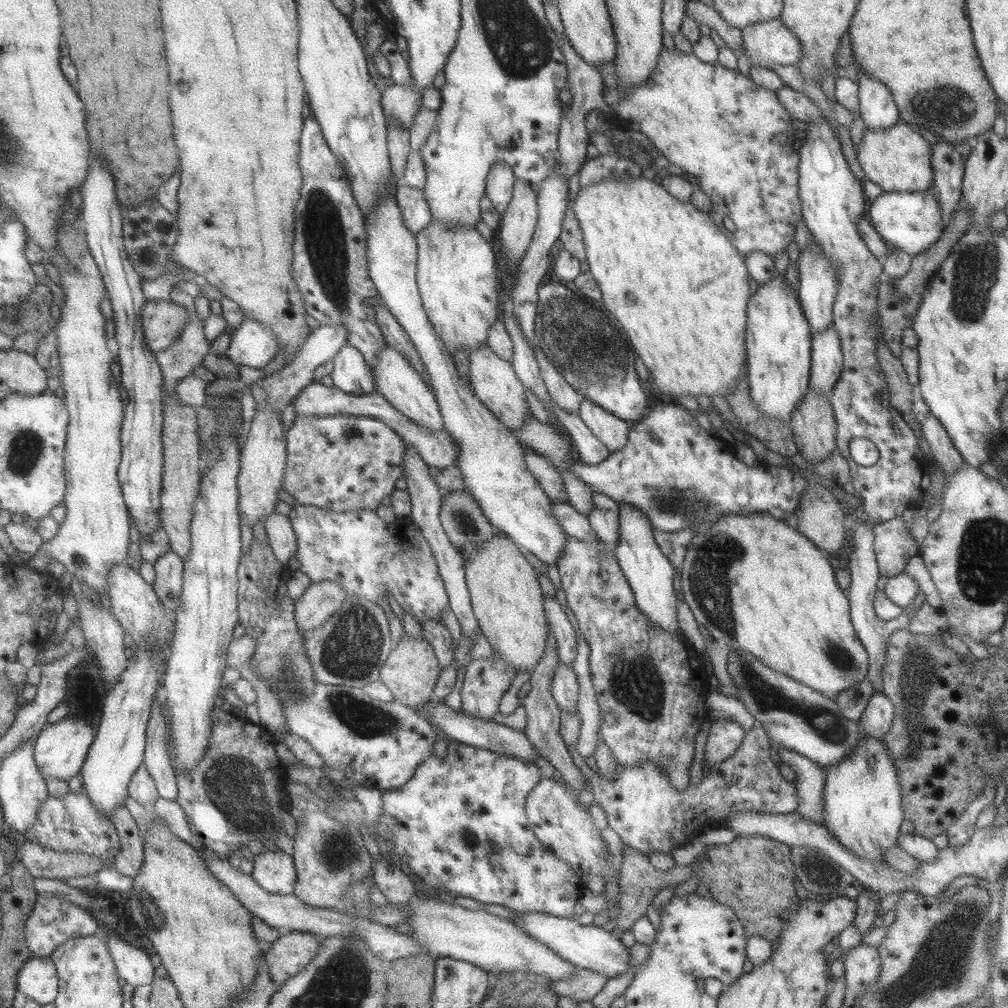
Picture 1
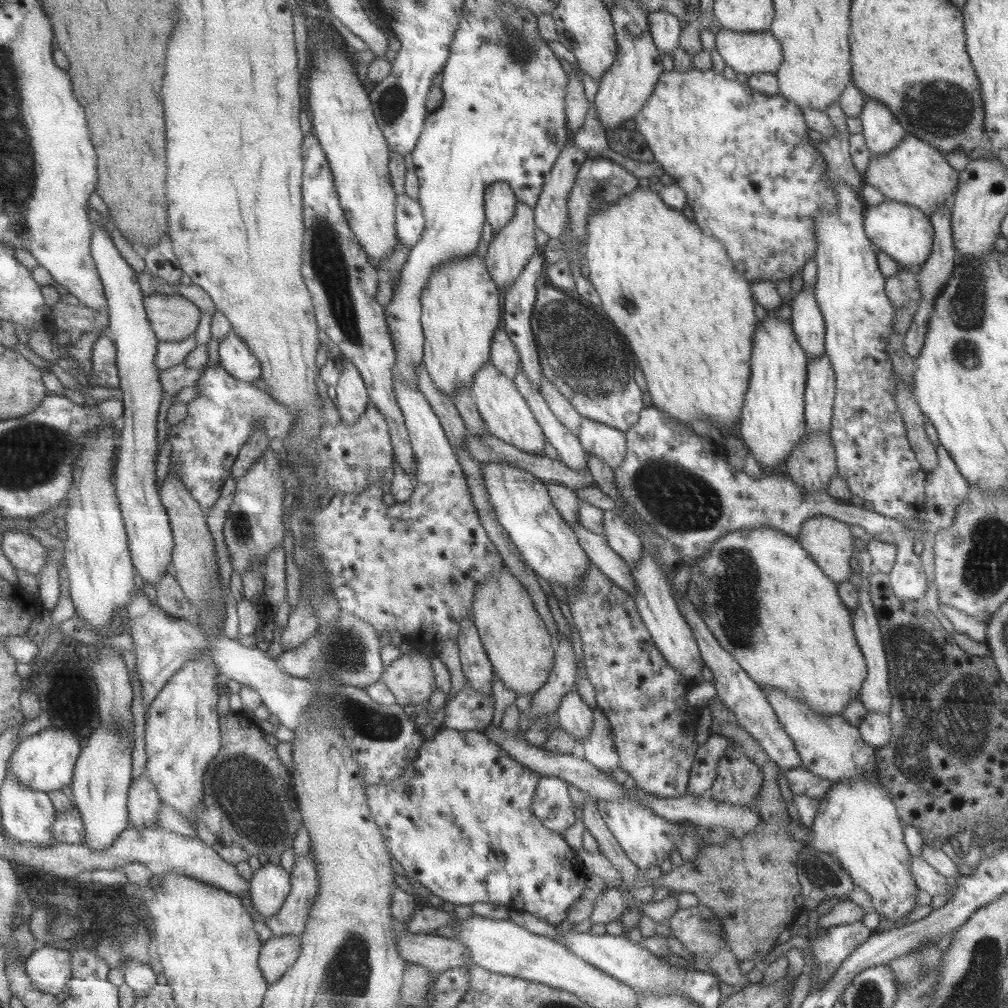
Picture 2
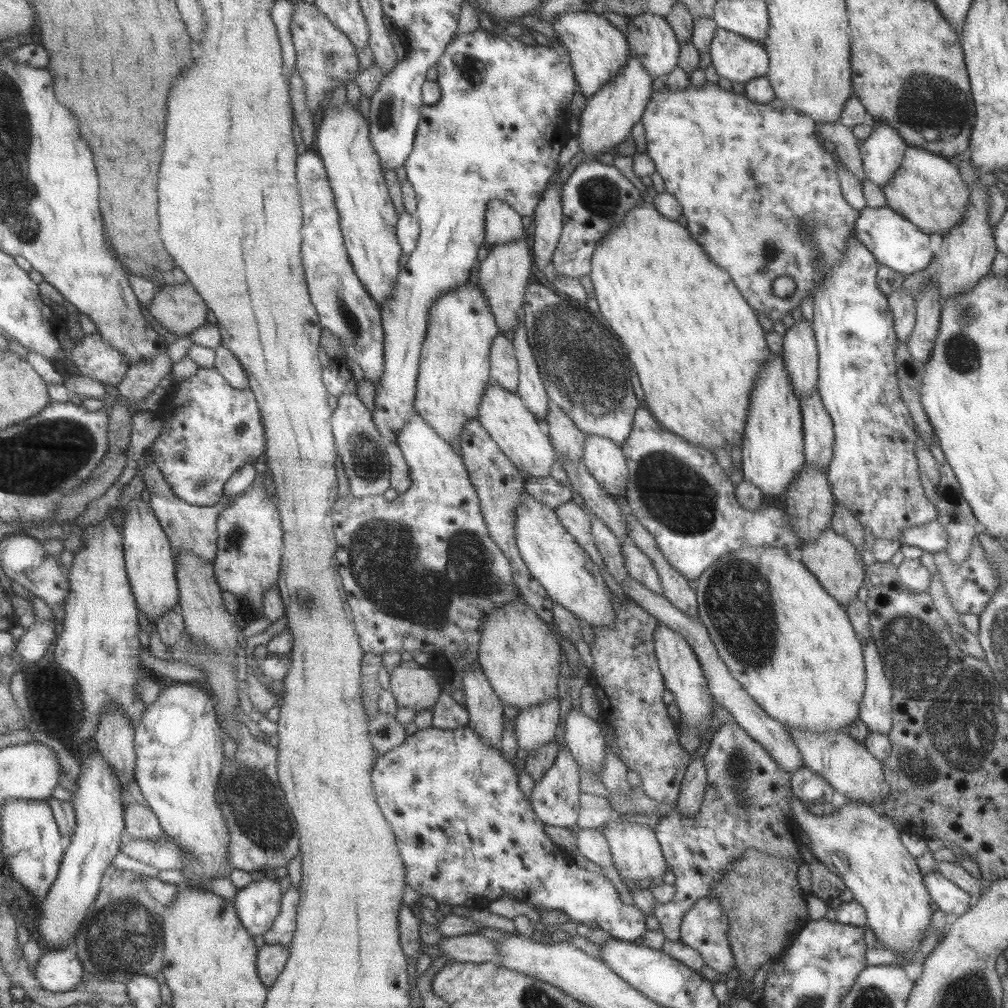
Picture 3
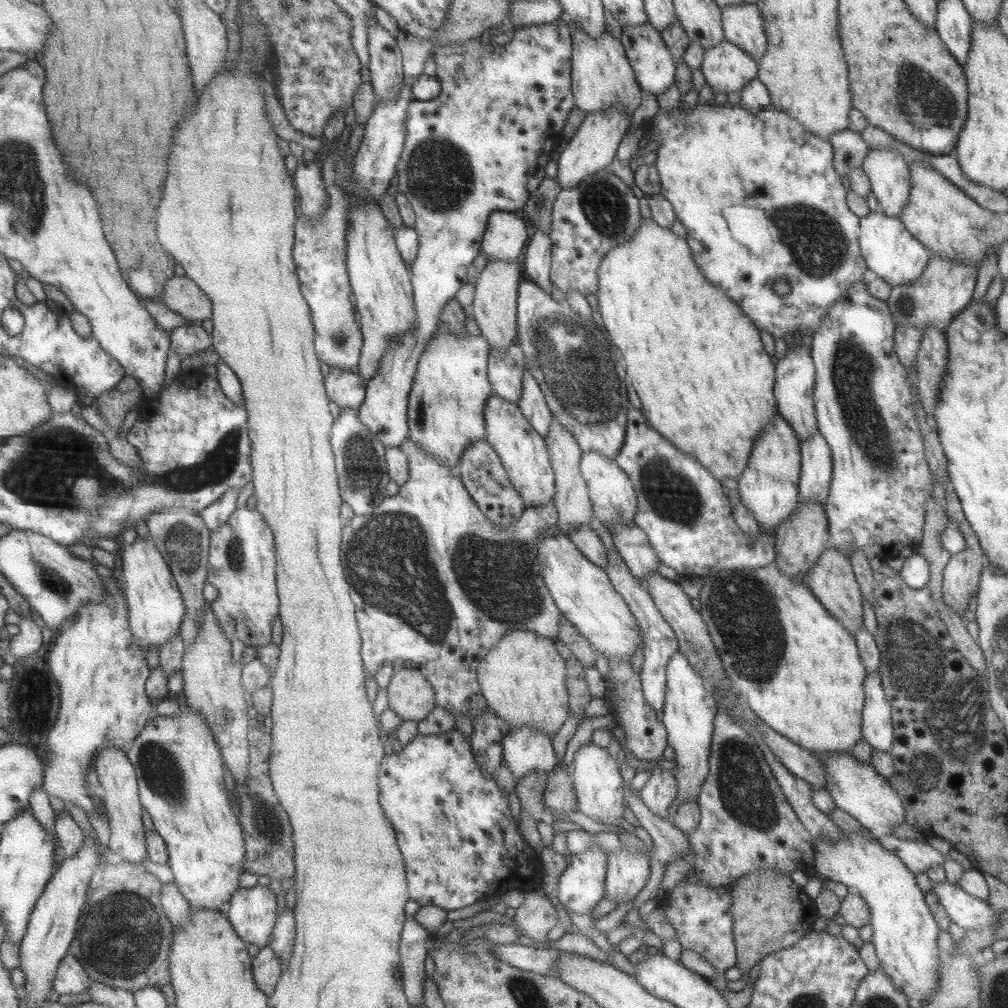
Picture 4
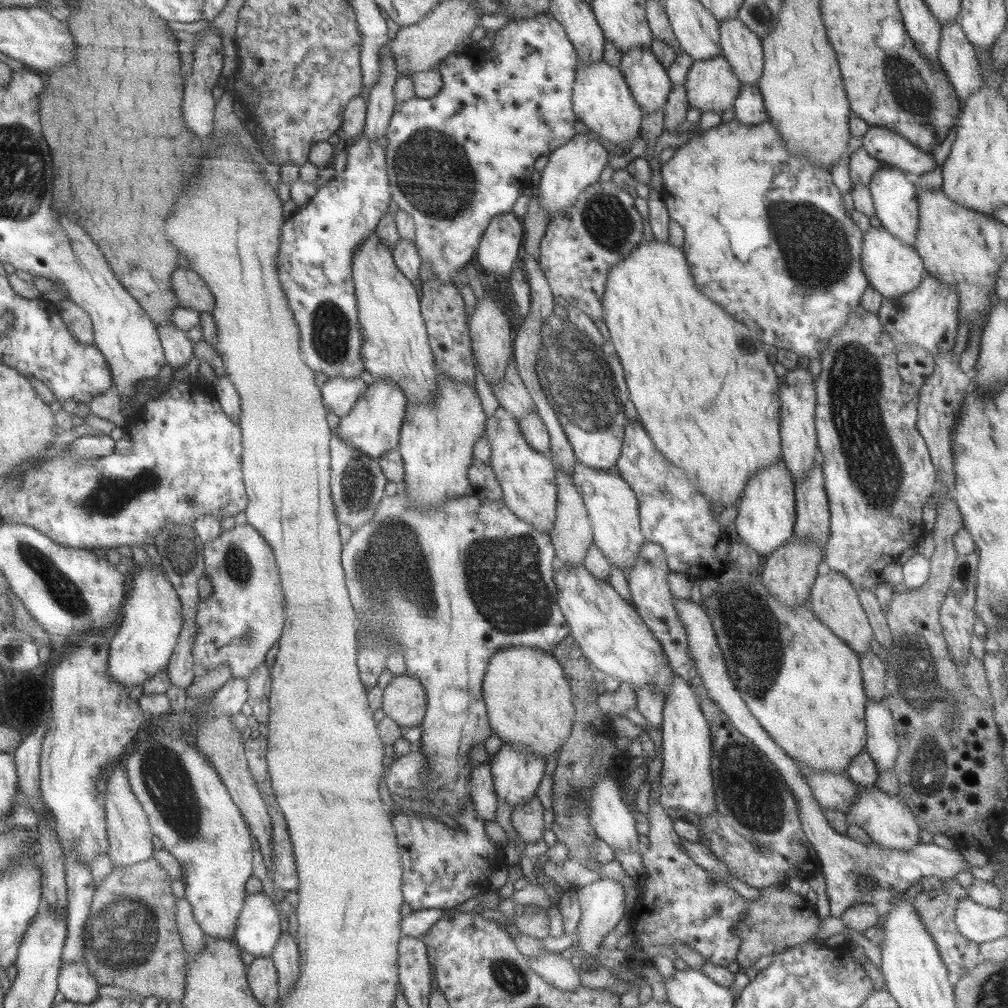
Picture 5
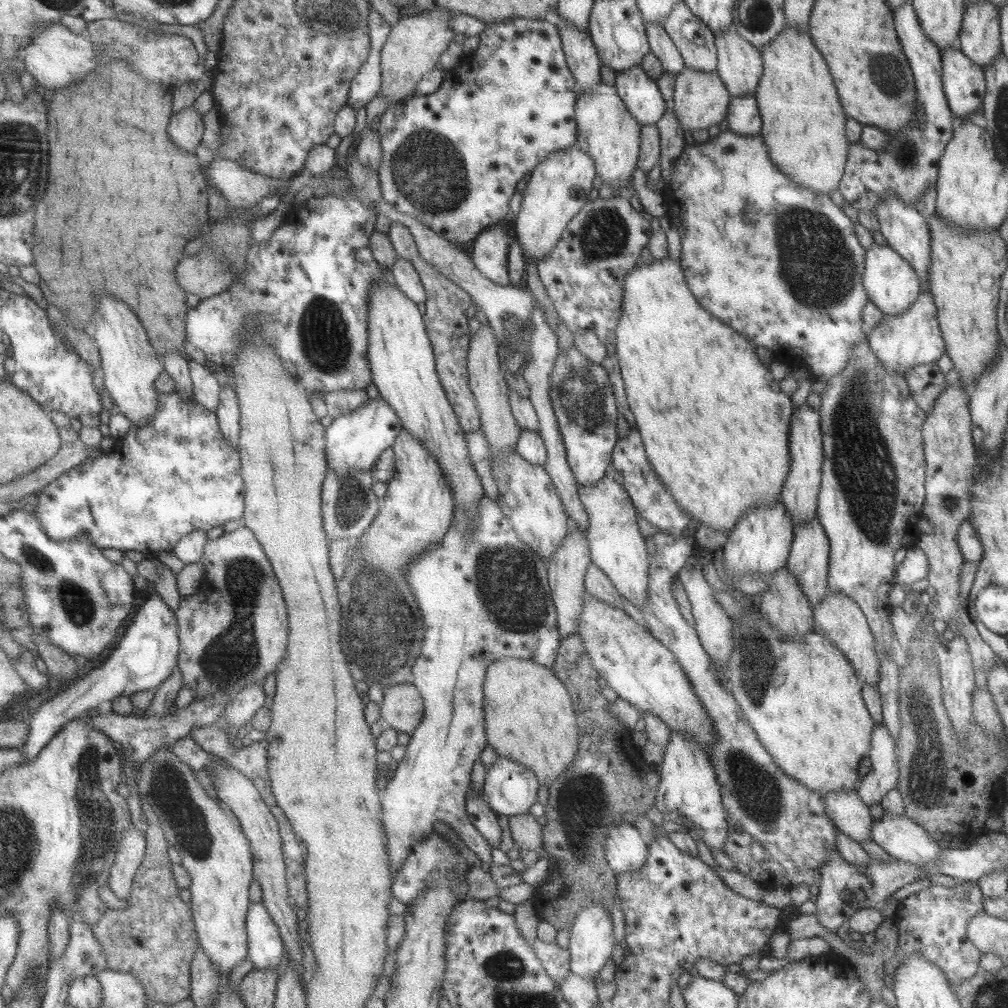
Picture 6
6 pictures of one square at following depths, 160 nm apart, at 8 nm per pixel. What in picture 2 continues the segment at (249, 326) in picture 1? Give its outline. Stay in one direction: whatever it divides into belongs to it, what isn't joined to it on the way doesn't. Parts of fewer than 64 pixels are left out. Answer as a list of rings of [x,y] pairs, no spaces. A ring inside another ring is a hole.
[[[235,331],[220,342],[220,365],[244,382],[255,383],[260,378],[261,368],[255,353]]]

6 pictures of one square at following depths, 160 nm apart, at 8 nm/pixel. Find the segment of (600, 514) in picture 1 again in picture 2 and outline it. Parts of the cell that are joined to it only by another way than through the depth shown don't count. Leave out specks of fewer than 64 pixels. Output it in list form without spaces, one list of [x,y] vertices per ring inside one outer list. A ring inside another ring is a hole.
[[[615,511],[604,512],[603,528],[607,546],[630,568],[637,566],[642,556],[642,546],[636,532]]]

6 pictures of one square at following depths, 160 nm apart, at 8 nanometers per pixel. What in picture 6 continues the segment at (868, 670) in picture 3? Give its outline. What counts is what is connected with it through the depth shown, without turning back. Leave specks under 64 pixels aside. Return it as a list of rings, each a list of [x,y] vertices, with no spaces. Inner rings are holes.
[[[882,722],[872,727],[869,750],[871,770],[864,774],[855,787],[857,796],[869,807],[877,804],[889,789],[896,788],[898,781],[898,759],[895,742],[890,738]]]

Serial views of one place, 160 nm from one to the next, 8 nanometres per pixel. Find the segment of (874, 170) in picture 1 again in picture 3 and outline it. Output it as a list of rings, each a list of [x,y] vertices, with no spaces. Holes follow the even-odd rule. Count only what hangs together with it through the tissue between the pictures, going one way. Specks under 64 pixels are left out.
[[[907,145],[899,166],[894,177],[881,188],[887,199],[886,206],[912,222],[925,234],[939,234],[941,237],[947,235],[956,222],[964,219],[970,193],[954,160]]]

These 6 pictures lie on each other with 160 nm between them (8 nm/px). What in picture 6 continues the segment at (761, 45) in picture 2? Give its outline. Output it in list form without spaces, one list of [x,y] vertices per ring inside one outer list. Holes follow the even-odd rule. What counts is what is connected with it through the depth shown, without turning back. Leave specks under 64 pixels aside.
[[[684,67],[674,76],[673,94],[668,105],[676,120],[679,121],[680,129],[692,133],[694,130],[707,130],[709,126],[718,125],[725,119],[729,99],[729,93],[716,71],[700,72],[700,70]]]

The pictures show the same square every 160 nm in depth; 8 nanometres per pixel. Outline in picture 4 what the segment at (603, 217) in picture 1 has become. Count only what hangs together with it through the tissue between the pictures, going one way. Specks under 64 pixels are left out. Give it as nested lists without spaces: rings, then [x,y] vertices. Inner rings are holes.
[[[643,218],[634,236],[627,242],[622,242],[619,246],[614,246],[609,250],[598,266],[596,299],[600,310],[599,324],[606,334],[609,332],[607,336],[609,336],[614,349],[621,350],[621,354],[625,358],[625,364],[627,364],[625,368],[627,368],[627,374],[631,378],[631,386],[641,400],[640,411],[646,421],[649,422],[651,429],[657,430],[661,437],[665,436],[665,441],[669,440],[677,450],[681,450],[685,454],[693,454],[693,458],[713,474],[713,478],[717,478],[717,480],[723,480],[723,478],[737,479],[745,470],[755,439],[763,433],[765,425],[774,420],[776,403],[772,394],[775,382],[773,357],[765,353],[763,345],[761,345],[761,339],[759,339],[759,330],[756,330],[751,320],[739,308],[739,305],[725,296],[720,288],[704,280],[703,275],[699,272],[700,270],[691,258],[691,252],[689,252],[685,239],[671,233],[669,228],[661,228],[651,218]]]

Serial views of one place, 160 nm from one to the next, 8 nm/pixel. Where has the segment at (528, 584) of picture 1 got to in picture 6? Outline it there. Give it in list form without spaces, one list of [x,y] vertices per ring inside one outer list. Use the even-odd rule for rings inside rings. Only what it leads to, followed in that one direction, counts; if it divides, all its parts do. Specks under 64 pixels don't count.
[[[520,658],[494,660],[486,668],[482,691],[486,744],[489,744],[498,756],[526,766],[540,785],[551,784],[570,767],[578,749],[580,728],[576,723],[569,693],[552,669]]]

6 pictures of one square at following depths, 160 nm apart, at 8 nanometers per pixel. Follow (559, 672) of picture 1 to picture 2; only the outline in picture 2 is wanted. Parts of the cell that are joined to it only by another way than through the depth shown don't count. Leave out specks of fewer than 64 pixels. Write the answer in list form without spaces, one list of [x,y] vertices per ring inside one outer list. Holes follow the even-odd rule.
[[[575,687],[568,690],[556,708],[556,721],[577,742],[581,742],[592,729],[592,710],[579,697]]]

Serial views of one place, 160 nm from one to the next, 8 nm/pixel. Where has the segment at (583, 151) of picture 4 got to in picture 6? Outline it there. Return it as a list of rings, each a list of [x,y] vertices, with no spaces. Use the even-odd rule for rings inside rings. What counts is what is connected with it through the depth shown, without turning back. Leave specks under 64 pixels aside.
[[[576,143],[569,148],[550,152],[529,173],[521,193],[519,212],[513,224],[522,255],[527,263],[537,261],[553,250],[566,224],[579,212],[591,192],[595,165],[588,154],[581,152]]]

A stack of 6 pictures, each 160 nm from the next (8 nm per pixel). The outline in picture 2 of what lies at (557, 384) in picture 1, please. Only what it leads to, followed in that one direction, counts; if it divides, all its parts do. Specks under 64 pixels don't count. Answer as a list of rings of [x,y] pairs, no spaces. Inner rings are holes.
[[[541,376],[541,381],[539,381],[538,390],[541,397],[545,400],[547,407],[549,407],[549,411],[553,413],[565,429],[571,431],[571,433],[576,436],[582,418],[579,417],[579,414],[577,414],[575,408],[571,406],[571,403],[569,403],[569,401],[555,389],[555,386],[551,385],[543,376]]]

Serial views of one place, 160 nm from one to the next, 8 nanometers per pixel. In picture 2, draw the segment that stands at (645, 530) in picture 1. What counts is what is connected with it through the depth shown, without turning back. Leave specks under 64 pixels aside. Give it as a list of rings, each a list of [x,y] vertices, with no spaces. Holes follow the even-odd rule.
[[[642,550],[638,565],[631,568],[630,571],[636,584],[636,595],[633,596],[636,609],[645,628],[649,631],[655,647],[662,654],[664,661],[670,664],[673,670],[680,672],[683,680],[686,680],[688,684],[699,684],[702,681],[701,667],[704,662],[690,628],[676,607],[671,586],[668,585],[665,578],[666,574],[661,570],[657,561],[644,550]]]

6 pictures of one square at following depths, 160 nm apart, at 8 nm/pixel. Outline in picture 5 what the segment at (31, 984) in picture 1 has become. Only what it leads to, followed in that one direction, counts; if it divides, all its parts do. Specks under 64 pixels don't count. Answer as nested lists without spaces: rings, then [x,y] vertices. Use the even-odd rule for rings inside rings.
[[[68,962],[60,972],[60,992],[66,999],[79,1004],[91,1004],[98,999],[101,985],[85,962]]]

